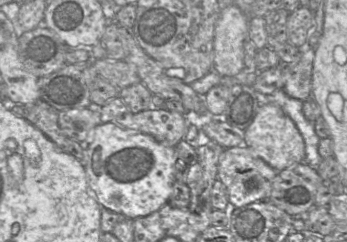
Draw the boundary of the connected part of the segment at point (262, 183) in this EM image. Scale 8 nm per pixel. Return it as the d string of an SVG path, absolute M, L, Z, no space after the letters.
M244 144L224 149L218 164L218 178L225 185L229 203L234 208L266 200L277 173L277 171L256 156Z

